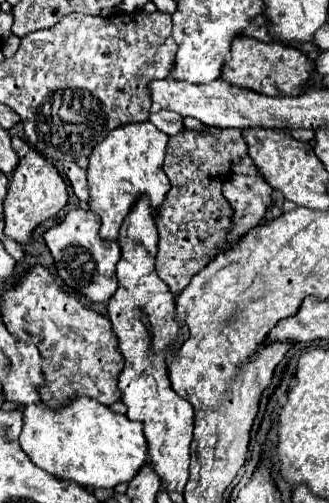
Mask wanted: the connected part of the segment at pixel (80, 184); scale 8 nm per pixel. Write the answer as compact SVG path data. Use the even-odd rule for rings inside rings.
M67 162L65 164L65 174L73 186L73 192L77 194L77 198L81 202L89 200L89 186L87 186L87 172L83 168L79 168L75 162Z

